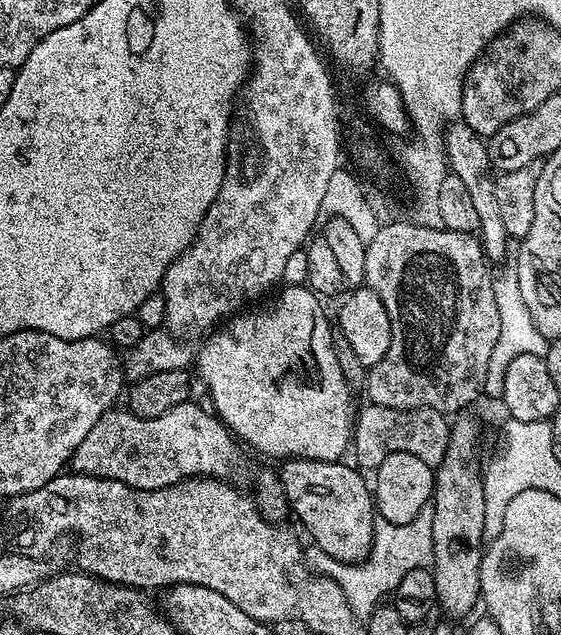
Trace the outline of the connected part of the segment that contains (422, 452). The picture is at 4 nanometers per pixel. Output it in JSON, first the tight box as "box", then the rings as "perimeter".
{"box":[351,403,450,470],"perimeter":[[[371,403],[364,407],[362,412],[360,409],[356,413],[351,441],[352,451],[357,451],[356,463],[362,469],[376,470],[387,454],[396,452],[415,454],[415,458],[423,458],[423,462],[434,470],[443,462],[448,454],[449,442],[450,421],[446,413],[430,408],[392,408]]]}

